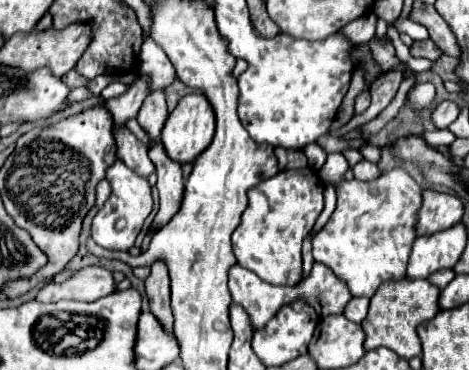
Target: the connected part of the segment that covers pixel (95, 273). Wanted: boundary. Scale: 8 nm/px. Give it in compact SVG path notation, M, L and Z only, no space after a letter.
M86 266L62 284L46 284L44 288L40 288L36 298L40 302L58 302L58 300L94 302L112 292L116 292L112 272L102 266Z

